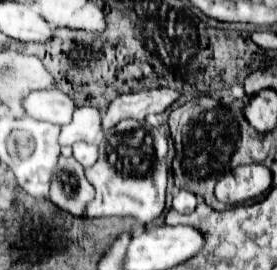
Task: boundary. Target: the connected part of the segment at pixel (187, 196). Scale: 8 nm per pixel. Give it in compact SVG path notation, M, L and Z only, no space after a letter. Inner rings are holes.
M181 190L181 192L173 198L173 208L175 208L177 212L181 212L181 214L193 212L195 206L197 206L197 198L195 198L195 194L191 194L191 192L187 192L187 190Z

